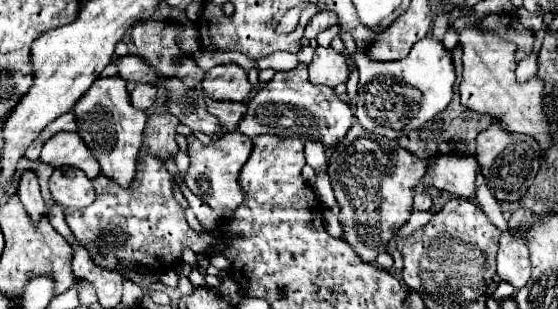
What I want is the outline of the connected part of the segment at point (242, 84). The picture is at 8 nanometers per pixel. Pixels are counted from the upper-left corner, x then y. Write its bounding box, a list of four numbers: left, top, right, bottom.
[202,63,252,101]

